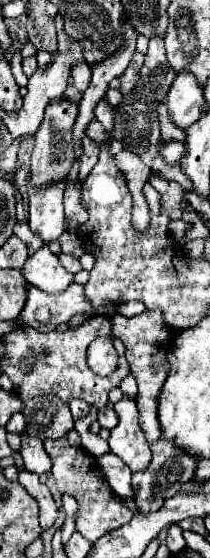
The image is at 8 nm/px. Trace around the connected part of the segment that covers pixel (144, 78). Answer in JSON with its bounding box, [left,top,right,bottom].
[111,38,175,172]

